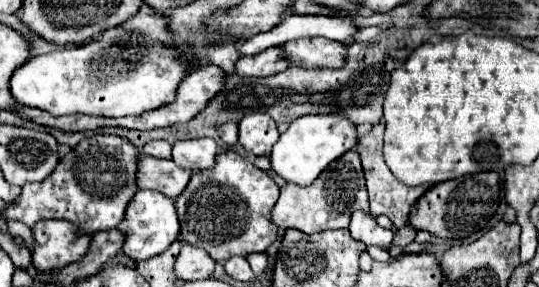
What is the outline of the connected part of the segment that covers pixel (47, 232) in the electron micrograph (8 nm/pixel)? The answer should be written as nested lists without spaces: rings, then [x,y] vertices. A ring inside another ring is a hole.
[[[39,221],[33,225],[33,255],[31,263],[37,271],[61,269],[79,261],[89,251],[91,233],[77,233],[67,221]]]

